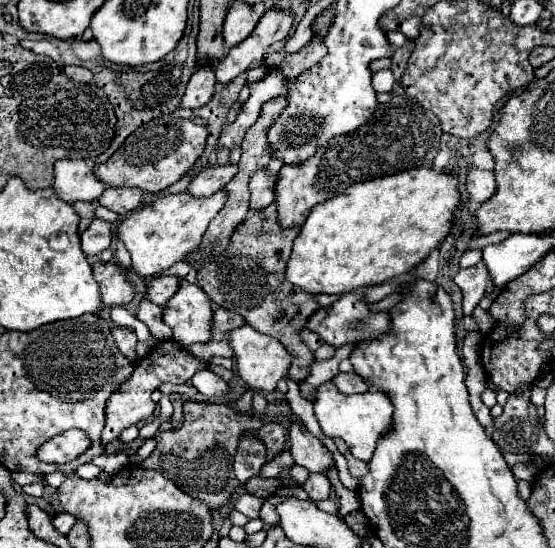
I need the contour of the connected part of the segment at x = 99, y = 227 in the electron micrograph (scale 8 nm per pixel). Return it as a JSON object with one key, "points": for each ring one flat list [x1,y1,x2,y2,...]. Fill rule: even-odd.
{"points":[[94,218,90,222,90,226,82,232,82,250,88,256,96,256,102,250,106,250,110,246,112,240,112,224,108,220,100,220]]}

